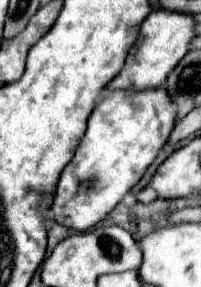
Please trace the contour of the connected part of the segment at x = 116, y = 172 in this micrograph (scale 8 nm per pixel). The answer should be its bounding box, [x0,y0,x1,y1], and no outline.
[50,87,176,231]

